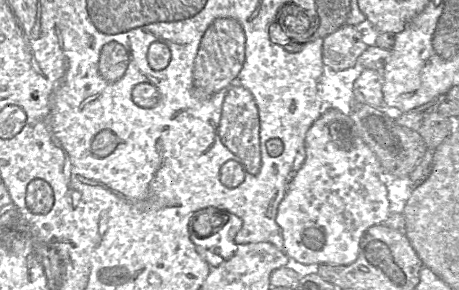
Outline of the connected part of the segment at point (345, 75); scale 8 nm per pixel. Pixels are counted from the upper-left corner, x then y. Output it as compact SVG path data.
M361 63L344 70L333 70L324 65L318 81L318 90L324 109L337 109L349 115L351 103L355 99L353 84L364 70Z

